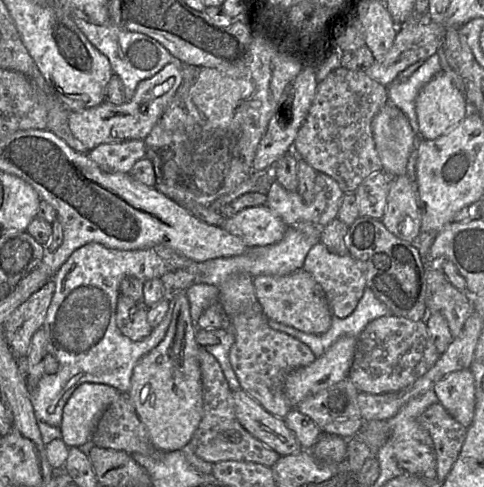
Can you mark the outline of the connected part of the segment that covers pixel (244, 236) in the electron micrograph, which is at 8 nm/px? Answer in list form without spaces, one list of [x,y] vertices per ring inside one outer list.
[[[262,205],[245,208],[225,218],[222,227],[253,247],[281,241],[288,226],[267,205]]]

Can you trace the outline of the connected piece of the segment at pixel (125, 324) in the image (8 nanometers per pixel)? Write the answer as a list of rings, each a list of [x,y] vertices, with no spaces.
[[[120,293],[117,303],[116,324],[133,341],[147,337],[154,329],[147,320],[149,307]]]

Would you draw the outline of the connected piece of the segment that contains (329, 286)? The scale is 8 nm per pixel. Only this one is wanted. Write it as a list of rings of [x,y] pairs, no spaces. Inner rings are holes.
[[[321,241],[310,249],[302,268],[322,287],[332,315],[339,318],[352,313],[367,287],[365,275],[355,260],[349,254],[338,255],[329,251]]]

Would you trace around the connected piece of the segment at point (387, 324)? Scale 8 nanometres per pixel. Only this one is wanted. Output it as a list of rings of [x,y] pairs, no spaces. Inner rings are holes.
[[[391,314],[371,321],[361,332],[348,378],[359,392],[383,394],[398,391],[424,375],[439,357],[425,321]]]

